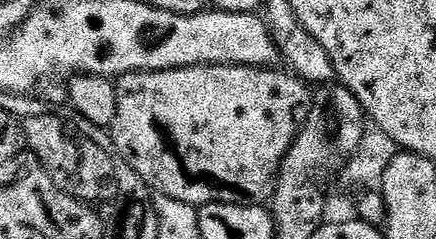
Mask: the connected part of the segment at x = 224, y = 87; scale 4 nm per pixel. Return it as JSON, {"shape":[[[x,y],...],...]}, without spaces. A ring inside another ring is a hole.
{"shape":[[[190,65],[187,69],[162,69],[160,73],[127,73],[118,78],[115,85],[117,111],[109,130],[111,142],[121,159],[145,182],[148,189],[158,196],[180,200],[181,203],[194,207],[225,203],[226,205],[261,205],[266,206],[275,195],[279,165],[291,149],[291,144],[299,134],[299,126],[309,115],[313,100],[312,90],[307,82],[299,80],[290,72],[278,73],[278,68],[254,69],[244,65]]]}

